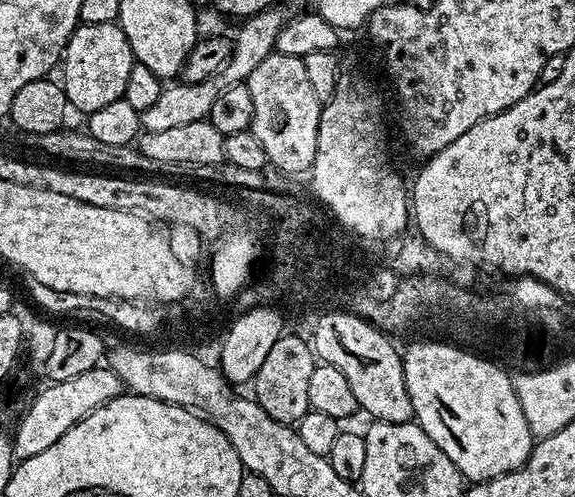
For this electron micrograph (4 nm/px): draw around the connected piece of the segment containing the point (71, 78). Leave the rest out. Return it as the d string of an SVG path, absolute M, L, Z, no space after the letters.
M78 23L71 38L65 43L63 63L59 68L59 72L65 75L63 87L68 107L78 108L82 114L88 114L122 99L127 90L127 77L131 75L133 63L133 51L120 23Z

